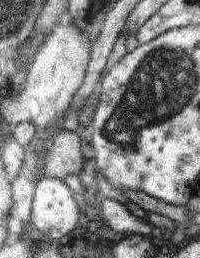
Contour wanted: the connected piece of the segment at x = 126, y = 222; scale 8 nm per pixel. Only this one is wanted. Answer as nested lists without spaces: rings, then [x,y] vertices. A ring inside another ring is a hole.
[[[109,199],[104,202],[103,214],[106,222],[115,231],[121,232],[124,236],[140,234],[149,237],[155,230],[150,220],[135,216],[125,203],[121,203],[115,199]]]

